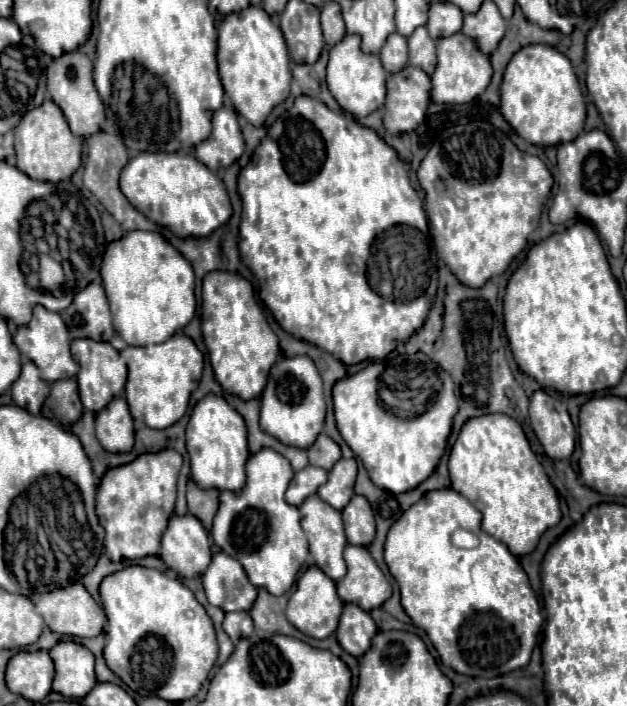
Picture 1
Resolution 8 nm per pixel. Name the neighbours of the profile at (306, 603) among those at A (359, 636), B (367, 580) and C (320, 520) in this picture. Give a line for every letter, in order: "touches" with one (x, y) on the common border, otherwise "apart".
A: touches (339, 618)
B: touches (337, 592)
C: touches (323, 571)

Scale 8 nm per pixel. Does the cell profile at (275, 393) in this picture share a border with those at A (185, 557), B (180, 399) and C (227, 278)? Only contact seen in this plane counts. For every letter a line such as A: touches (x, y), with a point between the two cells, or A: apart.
A: apart
B: apart
C: touches (268, 375)

